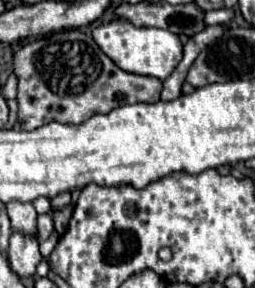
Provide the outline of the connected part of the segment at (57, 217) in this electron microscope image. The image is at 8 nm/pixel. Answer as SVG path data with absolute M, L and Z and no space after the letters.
M65 206L65 210L51 214L51 216L53 216L53 222L55 222L55 230L57 230L59 234L65 232L67 222L69 222L69 218L71 218L71 212L73 212L73 206Z

